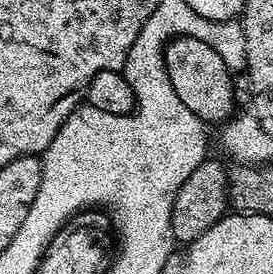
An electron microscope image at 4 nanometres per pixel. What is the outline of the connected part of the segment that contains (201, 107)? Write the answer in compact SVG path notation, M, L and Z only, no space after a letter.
M179 35L164 46L164 60L170 85L174 85L174 93L178 93L182 105L186 105L190 113L208 125L223 124L233 114L232 106L236 103L236 91L232 88L234 75L219 57L215 47L206 45L204 39Z

